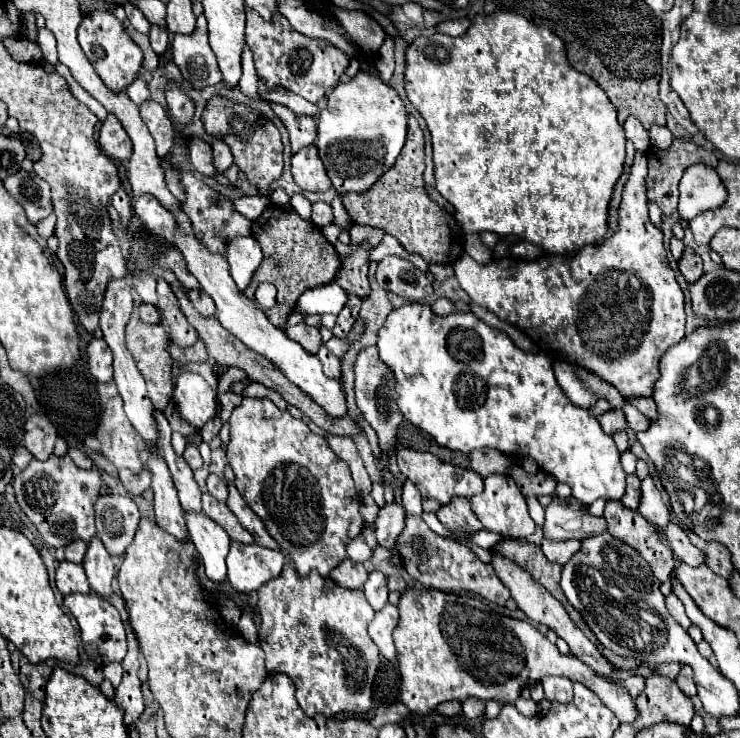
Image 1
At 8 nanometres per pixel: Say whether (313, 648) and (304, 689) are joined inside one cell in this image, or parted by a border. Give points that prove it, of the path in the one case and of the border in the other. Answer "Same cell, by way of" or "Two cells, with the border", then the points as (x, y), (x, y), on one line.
Same cell, by way of (305, 650)

